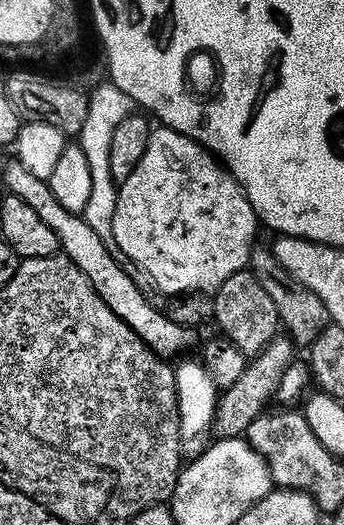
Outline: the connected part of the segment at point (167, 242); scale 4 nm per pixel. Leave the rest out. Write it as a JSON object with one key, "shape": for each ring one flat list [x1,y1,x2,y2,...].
{"shape":[[165,125,152,129,149,136,149,148,145,148,145,156,141,156,137,168,133,168,133,172,129,172,129,180,118,183,118,188,117,208,113,212,113,240,117,240,119,254,123,258,133,260,133,264,137,264,142,270,149,272,155,289,160,295,163,293,163,296,170,296,190,290,214,292,221,284,225,284,225,280,229,280,229,276,233,276,233,272,244,269,250,263,251,251,257,242,255,239,255,226,257,227,255,209,249,204,245,192,237,184,235,177,220,165,211,151,204,150,199,143,194,142,189,136,176,130,170,130]]}

